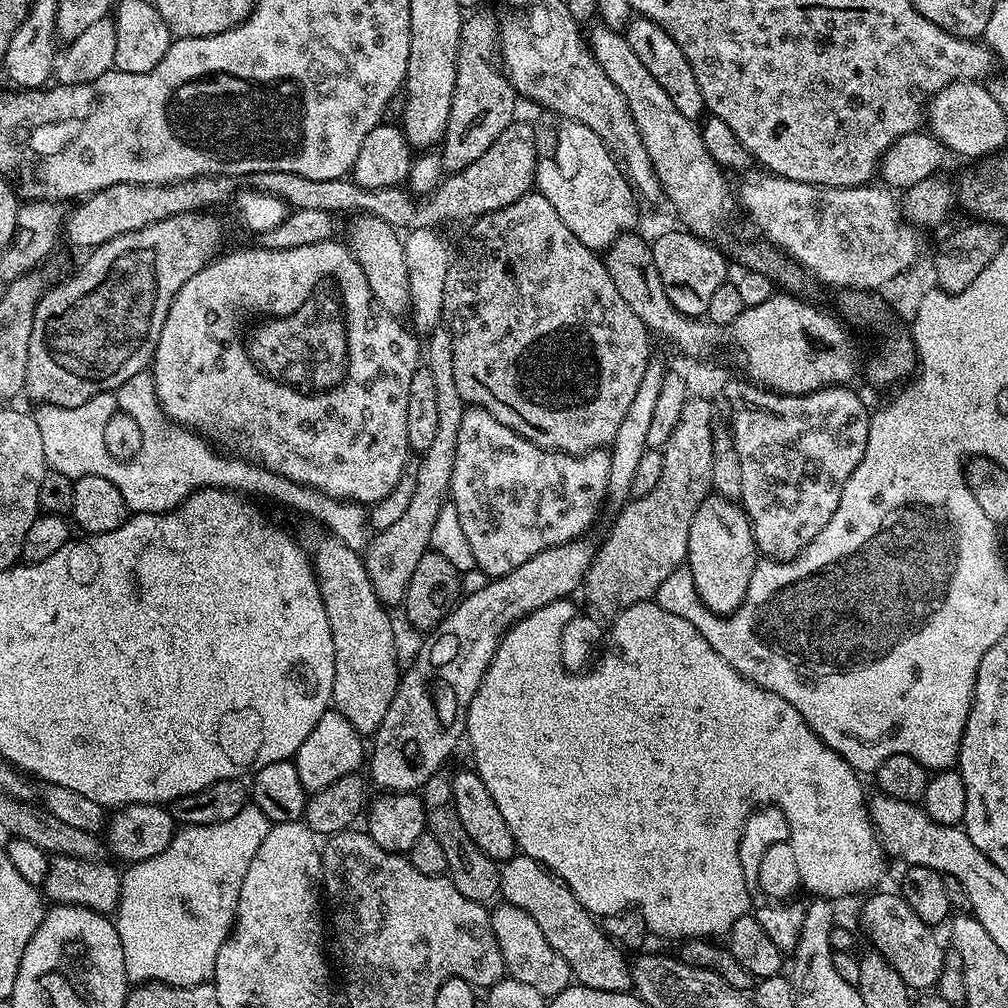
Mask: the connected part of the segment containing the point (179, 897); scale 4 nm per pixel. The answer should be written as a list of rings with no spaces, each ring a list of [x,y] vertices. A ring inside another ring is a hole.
[[[246,806],[226,822],[181,827],[173,836],[170,846],[154,858],[139,860],[125,867],[120,877],[120,901],[114,913],[118,938],[122,942],[122,954],[129,981],[159,982],[183,988],[211,981],[216,975],[218,950],[226,942],[236,922],[238,898],[242,890],[242,878],[250,870],[250,861],[258,854],[258,846],[266,839],[270,821],[262,810]]]

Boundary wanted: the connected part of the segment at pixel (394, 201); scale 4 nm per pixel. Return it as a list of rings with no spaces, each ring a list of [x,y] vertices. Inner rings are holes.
[[[514,122],[490,145],[490,150],[478,158],[478,162],[470,162],[461,172],[445,175],[440,184],[419,202],[414,199],[412,192],[403,187],[395,188],[363,188],[355,184],[351,178],[343,180],[315,180],[314,178],[302,178],[302,174],[290,174],[289,172],[254,172],[250,177],[250,188],[254,192],[265,192],[271,196],[277,196],[292,210],[326,210],[333,214],[352,211],[352,214],[367,214],[382,218],[382,222],[392,225],[398,230],[411,230],[413,228],[435,229],[444,219],[456,220],[461,216],[465,222],[478,216],[485,216],[487,212],[502,210],[502,206],[510,206],[510,202],[518,202],[525,194],[533,191],[536,183],[536,132],[528,124]]]

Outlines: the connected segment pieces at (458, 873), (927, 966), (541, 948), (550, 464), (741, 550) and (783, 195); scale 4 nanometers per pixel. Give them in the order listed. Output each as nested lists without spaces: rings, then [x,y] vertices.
[[[444,774],[432,776],[420,789],[418,795],[424,804],[426,830],[442,845],[442,851],[446,854],[448,867],[446,875],[451,880],[454,890],[458,890],[462,898],[470,898],[479,904],[488,902],[492,895],[495,897],[500,891],[501,865],[486,854],[482,854],[482,850],[474,846],[470,834],[466,834],[458,818],[458,810],[454,806],[451,779],[447,775],[444,777]]]
[[[880,892],[869,895],[868,900],[861,910],[860,916],[864,919],[864,924],[868,927],[868,936],[873,940],[875,951],[884,955],[884,960],[890,962],[890,966],[894,966],[894,970],[898,970],[898,974],[902,978],[902,982],[908,984],[909,989],[924,988],[920,990],[932,990],[939,985],[940,976],[944,972],[944,961],[946,959],[946,951],[940,945],[940,940],[935,936],[933,925],[922,922],[918,918],[918,914],[914,914],[914,910],[905,902],[903,895],[892,892]]]
[[[500,902],[496,909],[494,907],[491,909],[490,915],[494,938],[502,950],[504,966],[511,979],[526,982],[526,986],[534,986],[534,990],[538,990],[538,994],[546,998],[562,994],[570,987],[573,978],[566,958],[562,958],[562,954],[558,954],[554,946],[546,942],[538,922],[534,922],[534,918],[526,914],[526,910],[507,902]]]
[[[475,406],[465,407],[462,424],[458,426],[458,438],[454,446],[454,462],[450,474],[450,502],[458,510],[458,522],[462,526],[462,534],[466,536],[466,542],[470,544],[470,550],[476,559],[476,568],[485,572],[485,577],[495,578],[502,574],[510,574],[522,562],[534,558],[534,554],[542,554],[544,548],[553,548],[559,544],[565,544],[571,540],[579,540],[584,532],[596,520],[600,512],[600,499],[603,501],[608,495],[608,471],[610,470],[610,458],[604,448],[595,448],[592,452],[583,452],[581,456],[572,456],[569,452],[552,452],[549,448],[539,448],[534,442],[522,438],[510,426],[502,426],[498,418],[494,418],[485,408]]]
[[[709,494],[690,522],[686,561],[687,571],[696,583],[695,591],[701,601],[720,614],[728,614],[739,608],[757,563],[758,549],[747,512],[735,500]]]
[[[763,174],[764,176],[748,176],[744,180],[744,185],[738,188],[738,200],[744,203],[746,211],[752,215],[752,220],[758,227],[764,231],[764,236],[769,245],[775,246],[781,252],[787,254],[795,263],[799,264],[805,273],[817,276],[824,284],[833,284],[836,290],[880,290],[884,282],[888,282],[890,278],[895,278],[898,274],[902,274],[913,264],[921,259],[920,253],[920,236],[921,234],[915,227],[905,220],[902,211],[901,197],[897,195],[893,189],[887,186],[879,186],[880,188],[872,188],[873,186],[861,186],[858,188],[825,188],[819,184],[803,184],[802,182],[794,182],[788,180],[785,176],[774,176],[771,174]]]

